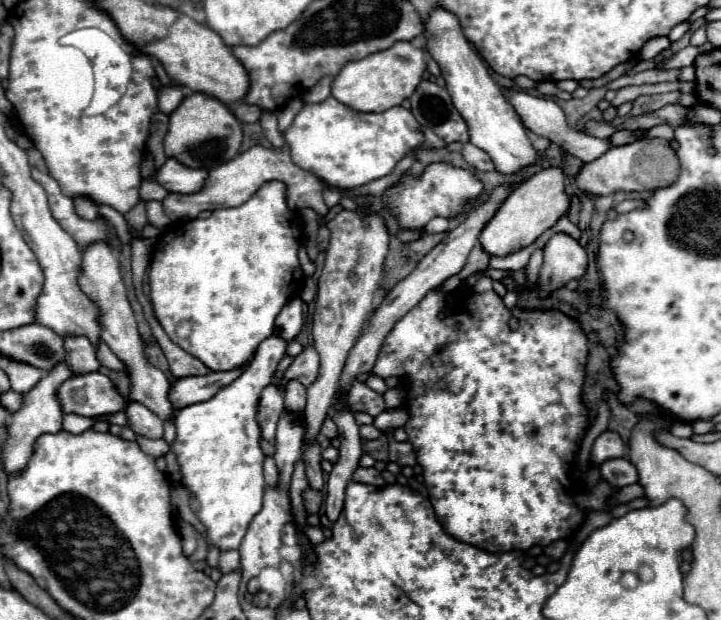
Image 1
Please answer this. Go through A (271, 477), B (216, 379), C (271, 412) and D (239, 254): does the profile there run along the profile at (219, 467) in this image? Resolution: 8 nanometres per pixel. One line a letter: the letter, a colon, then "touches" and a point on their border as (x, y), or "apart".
A: touches (262, 472)
B: touches (217, 390)
C: touches (258, 410)
D: touches (259, 344)

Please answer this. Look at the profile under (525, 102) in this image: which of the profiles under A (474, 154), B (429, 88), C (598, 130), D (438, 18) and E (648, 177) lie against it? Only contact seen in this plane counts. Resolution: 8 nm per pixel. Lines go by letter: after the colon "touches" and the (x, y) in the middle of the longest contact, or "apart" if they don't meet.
A: apart
B: apart
C: touches (595, 136)
D: touches (514, 110)
E: touches (600, 155)

